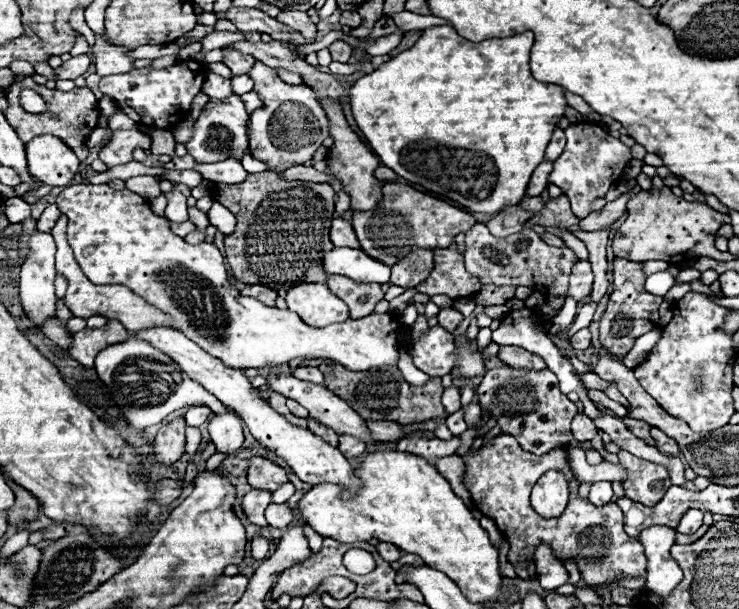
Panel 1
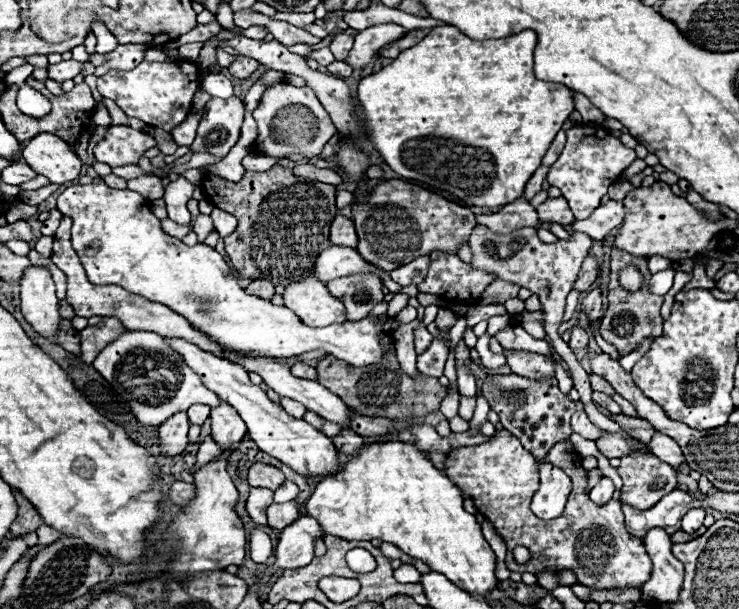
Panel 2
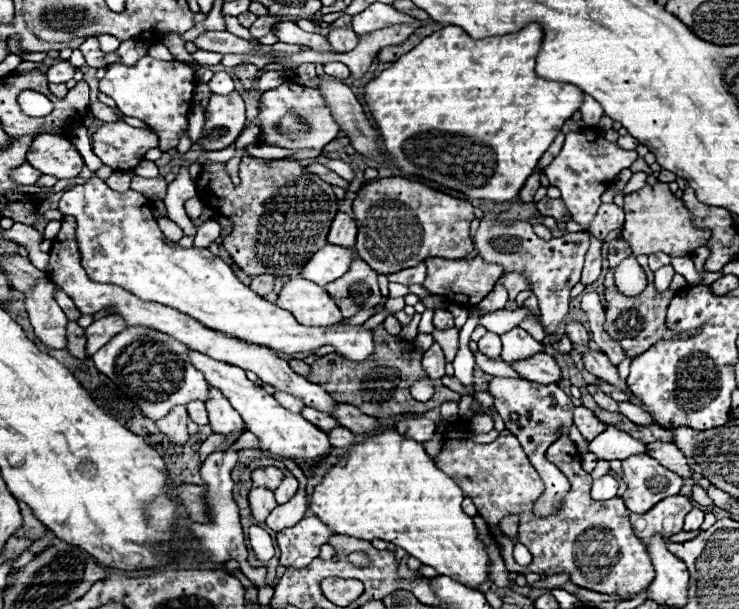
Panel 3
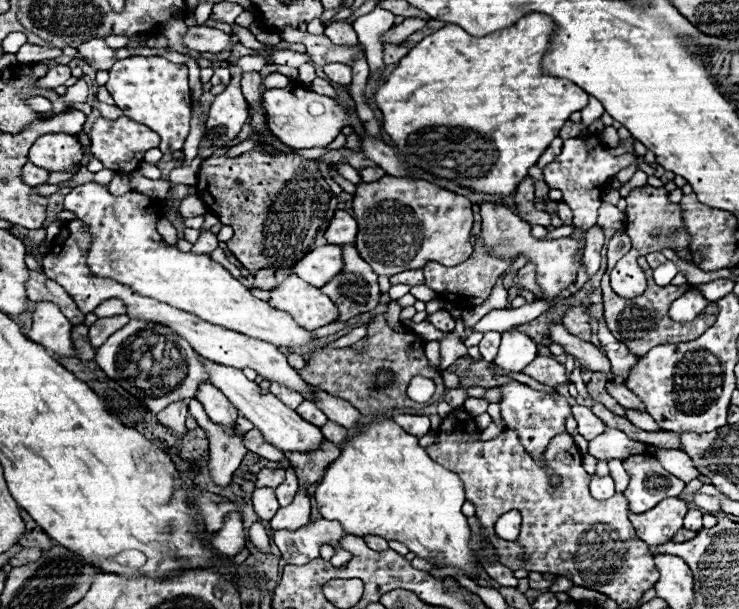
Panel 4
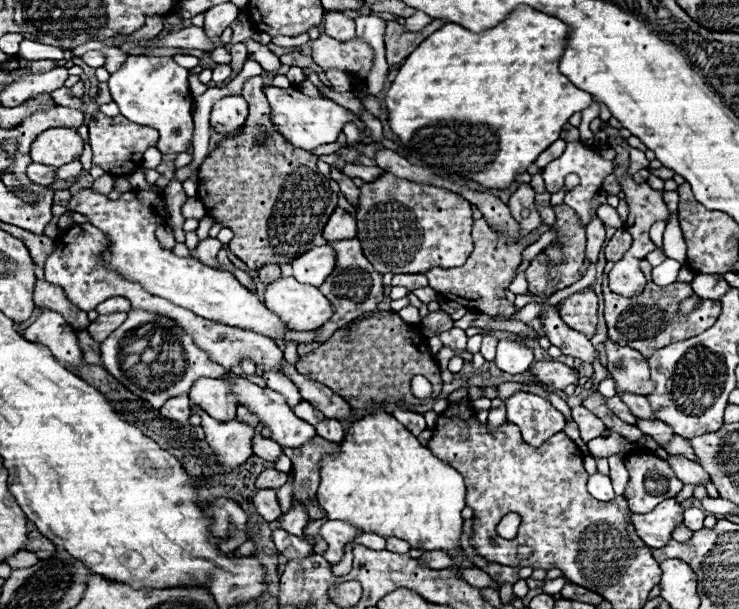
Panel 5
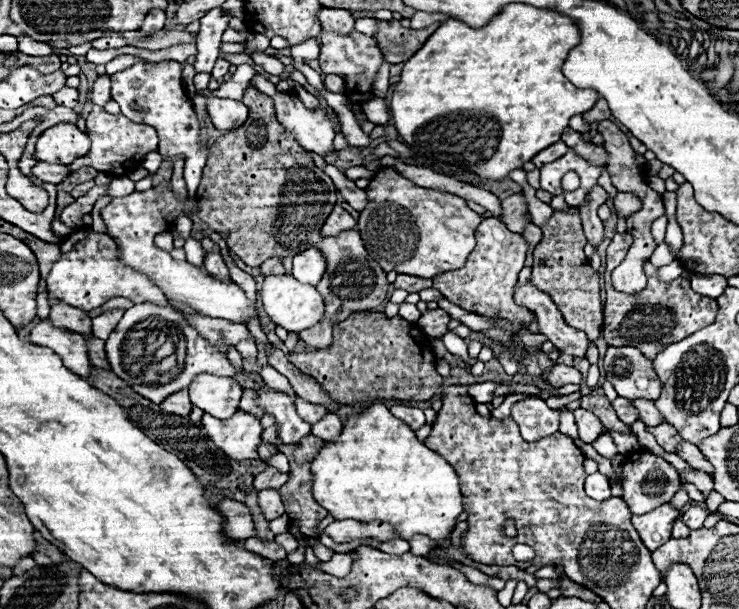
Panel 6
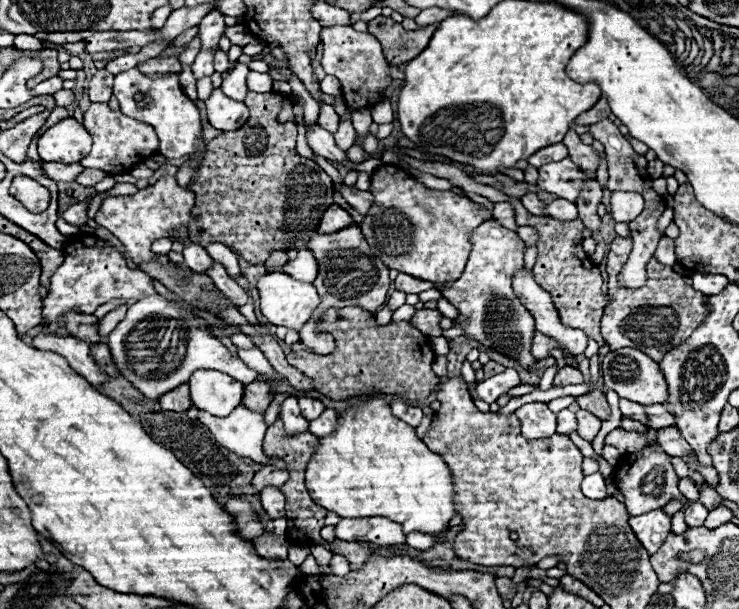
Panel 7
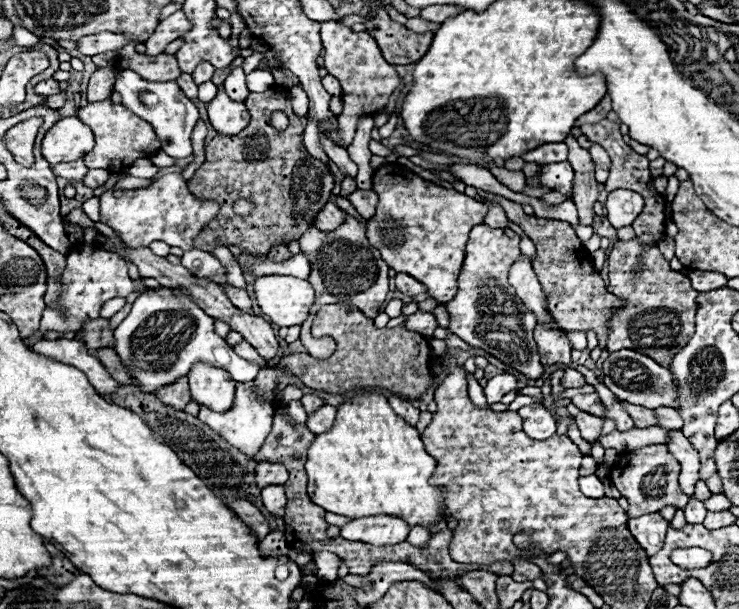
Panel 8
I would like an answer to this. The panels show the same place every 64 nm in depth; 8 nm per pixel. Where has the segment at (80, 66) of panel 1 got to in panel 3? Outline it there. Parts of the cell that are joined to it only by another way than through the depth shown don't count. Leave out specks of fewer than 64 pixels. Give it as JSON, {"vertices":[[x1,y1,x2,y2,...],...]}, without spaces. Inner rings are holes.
{"vertices":[[60,62,60,64,50,66,50,70,46,72,46,78,50,84,64,84,74,76,74,70,76,68,70,62]]}

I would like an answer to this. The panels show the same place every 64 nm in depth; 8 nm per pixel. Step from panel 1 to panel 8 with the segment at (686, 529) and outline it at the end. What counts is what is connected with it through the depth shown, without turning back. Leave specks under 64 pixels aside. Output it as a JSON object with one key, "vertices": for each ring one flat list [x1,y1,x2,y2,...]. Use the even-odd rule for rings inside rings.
{"vertices":[[692,498,692,500,684,506,684,514,686,514,686,522,688,522,688,524,702,524,704,518,706,518,704,502]]}

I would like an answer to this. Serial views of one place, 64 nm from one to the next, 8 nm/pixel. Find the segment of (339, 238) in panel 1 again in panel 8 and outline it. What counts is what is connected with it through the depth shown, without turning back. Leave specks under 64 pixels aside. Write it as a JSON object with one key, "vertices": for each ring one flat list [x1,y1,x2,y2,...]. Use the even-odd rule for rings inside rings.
{"vertices":[[330,202,330,204,326,204,326,208,322,208,322,212,318,212,314,226,322,232,330,232,330,230,338,228,340,224,344,224,344,218,346,218,346,212,340,210,334,202]]}

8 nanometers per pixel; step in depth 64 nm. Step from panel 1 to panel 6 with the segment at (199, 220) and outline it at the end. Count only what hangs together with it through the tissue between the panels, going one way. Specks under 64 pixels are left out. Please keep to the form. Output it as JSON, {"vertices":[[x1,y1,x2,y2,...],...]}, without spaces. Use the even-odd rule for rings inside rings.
{"vertices":[[206,252,204,270,210,272,210,276,214,276,216,280,230,280,230,272,228,272,222,256,216,252]]}

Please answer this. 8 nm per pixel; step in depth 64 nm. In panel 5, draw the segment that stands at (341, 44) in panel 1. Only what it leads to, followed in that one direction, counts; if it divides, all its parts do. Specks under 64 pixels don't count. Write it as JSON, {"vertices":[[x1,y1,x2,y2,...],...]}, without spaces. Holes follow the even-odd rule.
{"vertices":[[340,10,324,12,324,34,334,36,336,40,352,40,356,36,354,32,354,18,348,18]]}

